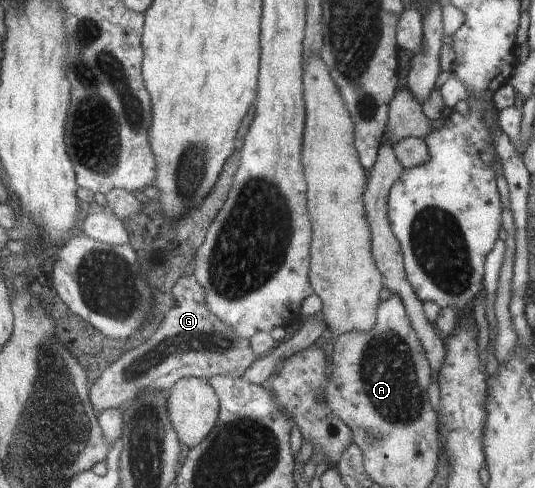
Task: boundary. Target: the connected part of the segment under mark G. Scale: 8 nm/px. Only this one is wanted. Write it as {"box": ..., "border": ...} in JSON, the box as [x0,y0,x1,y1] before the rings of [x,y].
{"box":[91,275,258,411],"border":[[[193,275],[181,276],[173,286],[173,305],[161,318],[159,327],[142,344],[121,355],[103,377],[93,383],[91,405],[95,411],[122,408],[144,392],[170,390],[178,379],[195,376],[244,377],[247,368],[258,359],[250,340],[230,330],[206,305],[206,291]]]}

